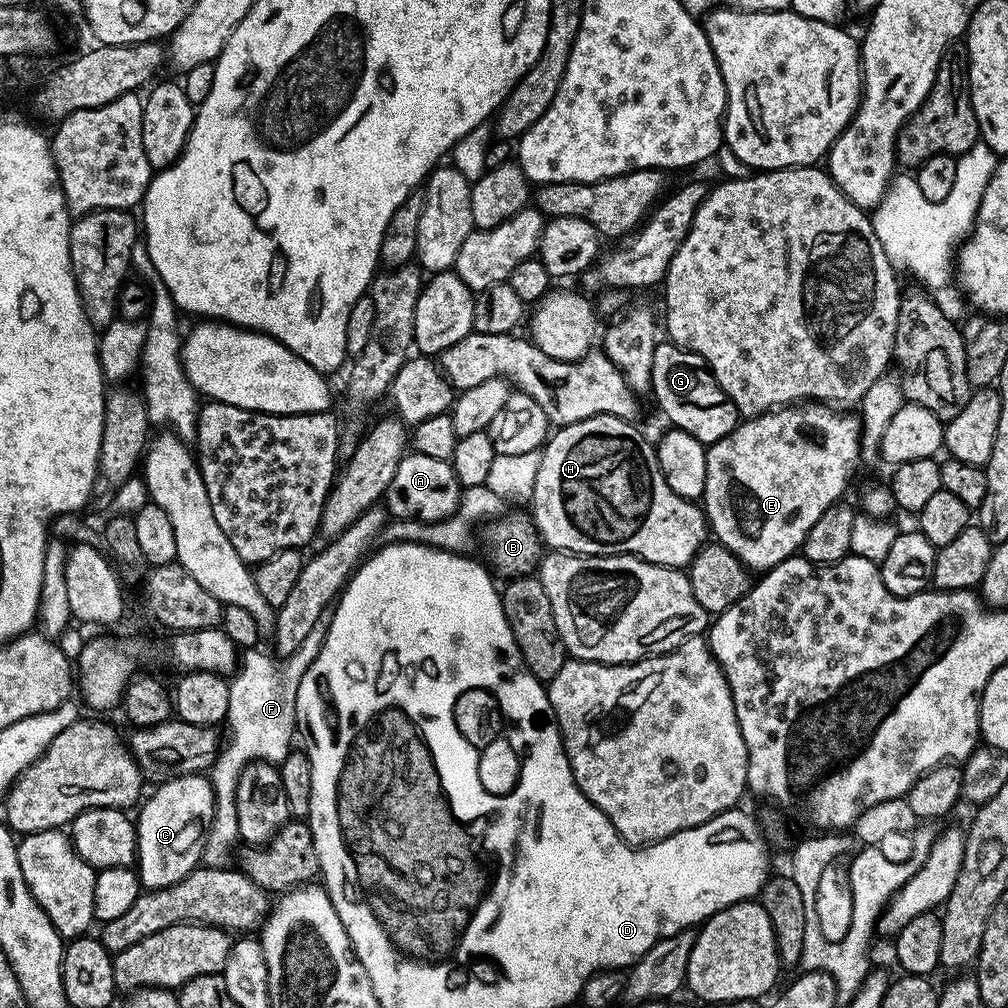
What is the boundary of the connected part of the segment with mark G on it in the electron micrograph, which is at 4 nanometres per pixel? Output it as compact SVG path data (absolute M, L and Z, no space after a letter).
M671 342L657 343L650 392L656 395L656 404L664 411L671 427L681 428L705 446L718 442L737 428L738 413L734 402L712 377L712 371L696 352L687 352Z

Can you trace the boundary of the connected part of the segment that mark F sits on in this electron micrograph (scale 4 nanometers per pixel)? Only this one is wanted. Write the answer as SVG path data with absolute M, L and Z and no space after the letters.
M324 612L322 618L318 618L318 622L314 622L314 627L311 628L307 638L302 641L302 646L298 646L298 650L294 650L294 654L287 656L281 668L274 661L268 660L267 654L260 652L259 647L247 649L239 657L238 667L228 686L230 690L230 706L228 707L228 719L226 721L228 738L226 734L226 739L223 741L217 758L210 769L210 779L214 790L214 818L212 824L208 827L208 836L205 839L204 855L202 857L203 863L207 867L229 867L234 860L234 849L241 843L240 831L238 830L236 791L238 790L238 778L242 774L242 770L246 770L246 766L256 760L263 760L265 764L279 766L288 757L288 753L293 751L292 732L294 736L294 729L296 728L296 691L306 674L306 670L310 670L310 666L314 666L314 658L318 658L318 654L322 650L331 621L332 612Z

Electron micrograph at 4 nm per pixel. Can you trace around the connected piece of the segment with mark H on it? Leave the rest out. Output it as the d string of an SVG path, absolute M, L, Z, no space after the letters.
M595 416L594 418L586 418L582 422L557 427L549 435L540 452L540 465L530 499L530 506L532 506L532 508L530 507L530 515L536 522L536 530L540 534L541 541L549 549L574 552L578 556L638 556L651 564L661 564L664 568L683 569L692 563L692 560L696 557L696 551L704 547L709 539L710 529L703 507L695 500L687 500L678 494L674 494L674 490L670 490L670 486L666 486L666 478L656 461L656 449L653 441L651 439L648 441L635 428L636 426L635 423L617 416Z

